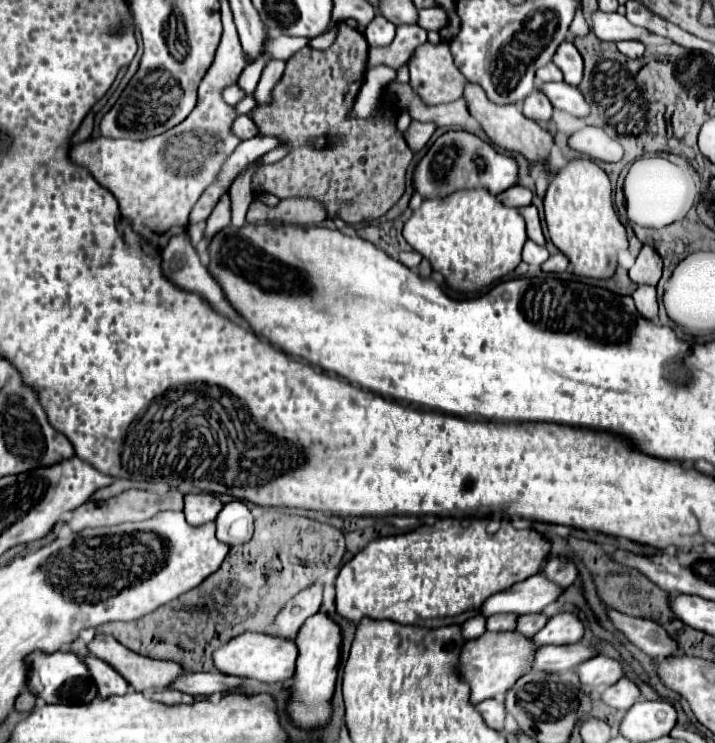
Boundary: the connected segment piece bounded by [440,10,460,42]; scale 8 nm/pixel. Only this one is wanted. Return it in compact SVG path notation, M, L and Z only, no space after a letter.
M444 10L444 12L446 12L446 16L448 16L448 24L440 30L440 36L442 36L444 42L448 42L452 36L458 34L460 24L458 24L458 16L456 16L456 12L448 12L448 10Z

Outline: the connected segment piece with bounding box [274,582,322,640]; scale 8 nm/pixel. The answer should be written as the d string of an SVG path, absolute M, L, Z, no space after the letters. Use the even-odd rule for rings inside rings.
M316 582L316 584L308 586L308 588L304 588L302 592L298 592L282 608L282 612L276 616L274 636L294 640L294 636L298 634L298 630L302 628L306 618L314 616L320 610L320 604L322 604L322 584Z

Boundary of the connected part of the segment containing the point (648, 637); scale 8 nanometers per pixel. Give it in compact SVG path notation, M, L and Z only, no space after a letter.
M606 608L606 614L612 620L612 624L616 626L616 630L620 630L626 636L626 640L630 640L638 648L642 648L648 656L666 658L666 656L672 656L678 652L676 642L670 640L666 636L666 632L662 628L658 628L658 624L654 624L652 620L626 616L612 608Z

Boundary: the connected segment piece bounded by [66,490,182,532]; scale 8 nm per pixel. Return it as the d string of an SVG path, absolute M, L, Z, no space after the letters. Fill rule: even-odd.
M126 490L118 496L102 500L102 502L90 502L88 500L78 510L70 512L70 516L66 516L66 522L70 524L70 528L74 532L80 532L80 530L90 528L90 526L112 526L112 524L122 524L122 522L148 520L162 510L174 510L174 512L182 510L182 494L178 490L170 490L166 496L156 496L156 494L146 492L146 490Z

